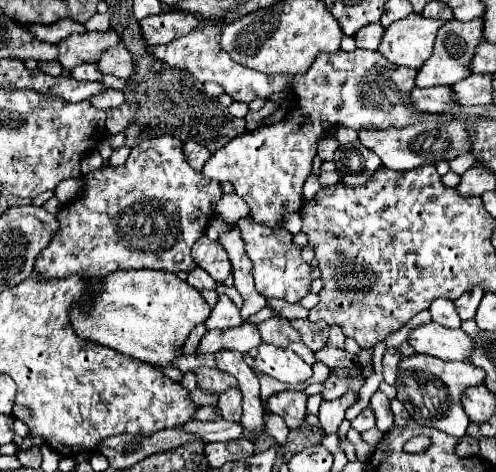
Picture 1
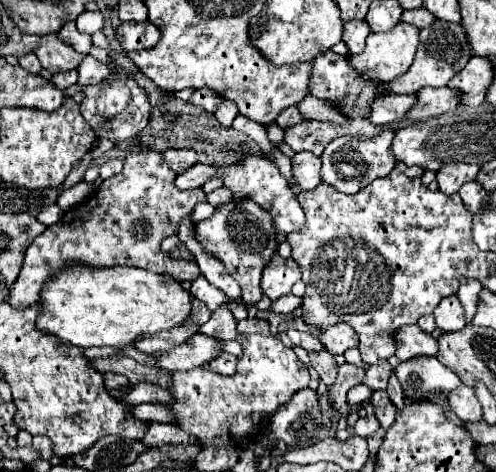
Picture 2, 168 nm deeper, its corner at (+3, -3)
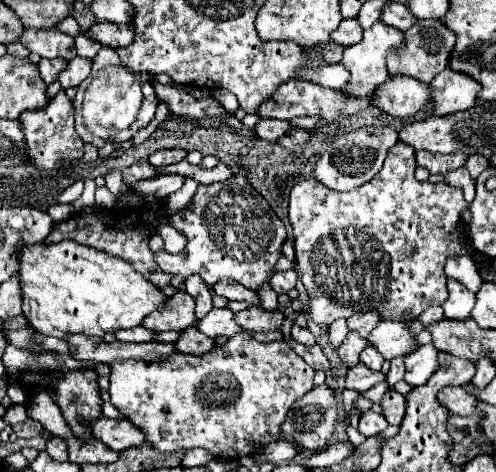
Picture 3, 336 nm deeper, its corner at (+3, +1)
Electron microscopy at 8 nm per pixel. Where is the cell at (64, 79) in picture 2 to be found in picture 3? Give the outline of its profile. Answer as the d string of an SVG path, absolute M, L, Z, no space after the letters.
M40 60L38 68L40 68L40 74L42 74L42 80L46 84L52 84L58 80L58 74L62 70L66 70L68 62L66 60Z

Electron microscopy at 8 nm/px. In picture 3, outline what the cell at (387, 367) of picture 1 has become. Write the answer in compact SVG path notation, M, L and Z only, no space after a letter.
M358 364L358 368L350 368L350 372L346 376L346 388L352 388L356 392L364 392L384 380L386 380L386 376L382 372L374 372L370 368L364 368L364 364Z

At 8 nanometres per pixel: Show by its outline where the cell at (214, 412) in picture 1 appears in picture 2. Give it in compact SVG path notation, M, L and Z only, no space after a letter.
M138 404L132 408L132 412L136 420L150 420L150 422L170 422L174 420L174 416L170 416L172 412L166 412L166 408L158 406L158 404Z

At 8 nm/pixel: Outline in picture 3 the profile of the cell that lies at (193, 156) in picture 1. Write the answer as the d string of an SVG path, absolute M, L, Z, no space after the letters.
M170 148L170 150L156 150L152 156L150 156L150 164L154 164L156 168L164 168L164 166L170 166L170 164L176 164L180 160L184 160L188 156L186 150L180 150L180 148Z

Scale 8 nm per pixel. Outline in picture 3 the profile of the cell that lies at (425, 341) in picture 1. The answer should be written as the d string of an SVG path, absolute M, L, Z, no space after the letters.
M392 320L380 322L370 334L368 342L374 344L374 348L378 348L378 352L382 352L386 360L408 356L418 348L418 340L410 332L410 326Z

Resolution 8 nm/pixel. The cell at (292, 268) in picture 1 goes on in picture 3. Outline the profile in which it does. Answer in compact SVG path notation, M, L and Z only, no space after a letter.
M286 270L286 272L274 272L270 278L270 286L274 288L276 294L286 294L296 286L296 270Z

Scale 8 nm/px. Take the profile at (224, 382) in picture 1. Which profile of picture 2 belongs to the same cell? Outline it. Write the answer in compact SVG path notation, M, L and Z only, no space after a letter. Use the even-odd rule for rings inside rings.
M240 334L238 342L242 346L242 356L238 358L238 370L234 376L218 376L204 368L172 374L172 400L164 406L174 414L174 424L196 436L202 448L240 448L242 442L254 442L254 438L260 436L260 422L272 418L282 404L290 402L298 390L304 390L310 384L308 368L278 336ZM230 440L234 444L230 444Z

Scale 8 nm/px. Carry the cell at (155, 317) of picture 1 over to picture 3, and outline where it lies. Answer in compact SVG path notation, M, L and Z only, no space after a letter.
M78 242L24 248L18 274L22 280L22 308L30 326L44 336L62 340L72 334L102 338L108 332L130 330L168 302L168 296L136 272L130 262Z

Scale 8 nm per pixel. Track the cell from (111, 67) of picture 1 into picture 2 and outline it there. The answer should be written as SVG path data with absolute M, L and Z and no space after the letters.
M86 56L82 64L76 68L78 70L78 86L88 86L88 84L100 84L108 78L110 68L92 56Z

